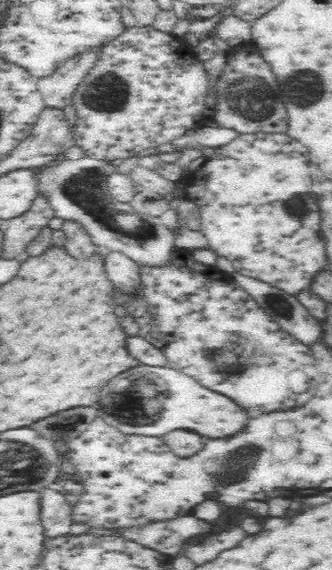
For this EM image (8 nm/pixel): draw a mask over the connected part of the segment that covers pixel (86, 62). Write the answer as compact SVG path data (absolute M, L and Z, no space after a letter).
M96 46L96 49L88 49L86 53L78 53L70 59L66 58L54 73L37 78L36 86L45 108L69 111L78 85L90 73L105 46Z

